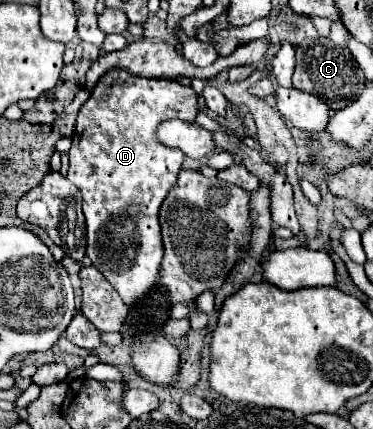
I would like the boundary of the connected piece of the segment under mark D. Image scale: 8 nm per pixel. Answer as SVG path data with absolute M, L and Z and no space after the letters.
M111 69L105 73L77 115L73 147L69 151L67 179L83 195L83 215L87 219L87 257L91 259L93 267L97 267L113 285L113 289L129 307L129 313L135 313L135 309L143 305L141 297L147 297L147 293L151 293L149 289L159 281L157 273L163 257L163 243L157 215L167 191L175 185L183 163L183 153L163 147L155 137L155 129L161 121L171 117L195 119L195 115L197 93L193 87L185 87L179 85L179 81L169 79L137 77L123 69Z

